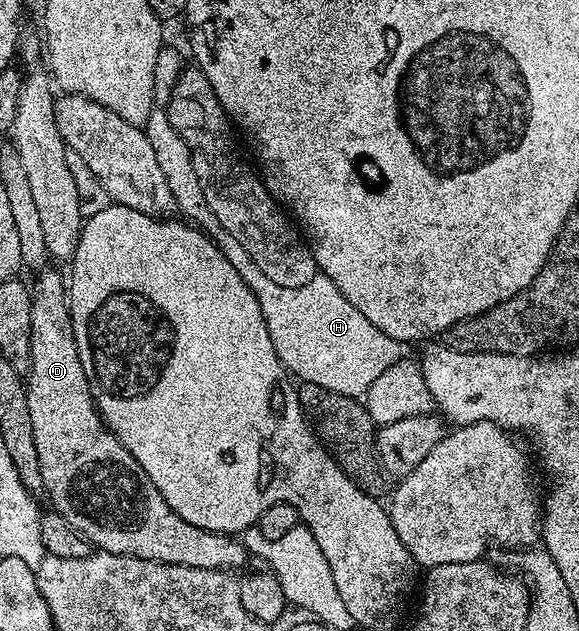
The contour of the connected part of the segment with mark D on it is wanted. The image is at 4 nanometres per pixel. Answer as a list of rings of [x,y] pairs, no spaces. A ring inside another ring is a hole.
[[[43,270],[37,273],[38,285],[33,285],[32,295],[32,354],[26,385],[28,418],[32,418],[32,437],[35,442],[39,470],[43,478],[42,487],[50,495],[53,511],[59,512],[78,533],[86,537],[95,549],[114,555],[130,555],[145,560],[155,560],[176,566],[193,568],[220,568],[235,570],[248,561],[246,547],[241,539],[230,534],[209,532],[197,528],[177,516],[164,502],[156,486],[144,474],[144,470],[132,458],[132,454],[119,442],[102,419],[98,405],[94,403],[84,366],[80,366],[81,354],[76,350],[74,327],[70,321],[68,288],[64,276],[58,272]]]

